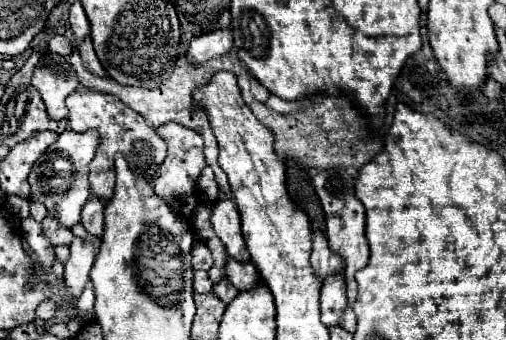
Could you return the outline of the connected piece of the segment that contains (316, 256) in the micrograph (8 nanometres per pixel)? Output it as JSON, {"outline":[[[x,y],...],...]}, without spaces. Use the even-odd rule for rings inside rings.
{"outline":[[[313,232],[313,256],[311,256],[311,264],[313,264],[315,276],[319,276],[321,280],[341,272],[341,268],[343,268],[341,258],[329,250],[327,240],[325,240],[325,236],[321,232]]]}

